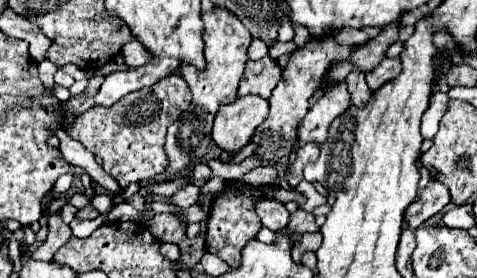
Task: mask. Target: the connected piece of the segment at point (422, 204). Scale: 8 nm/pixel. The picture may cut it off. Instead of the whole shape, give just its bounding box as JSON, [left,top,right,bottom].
[405,181,451,229]

